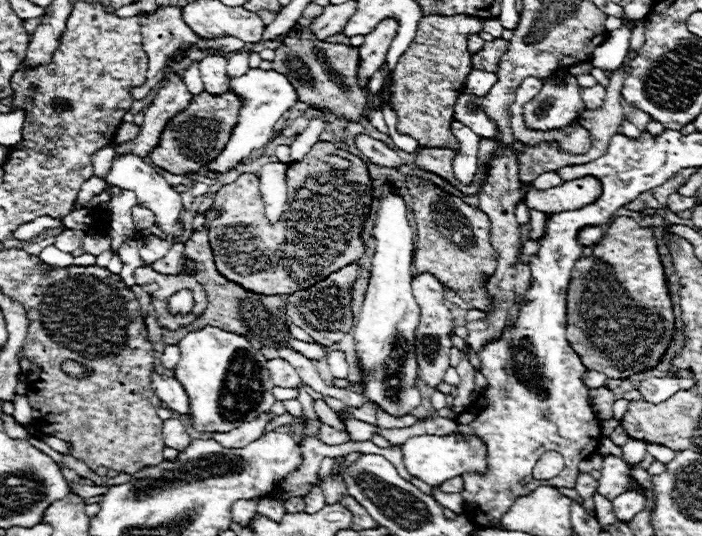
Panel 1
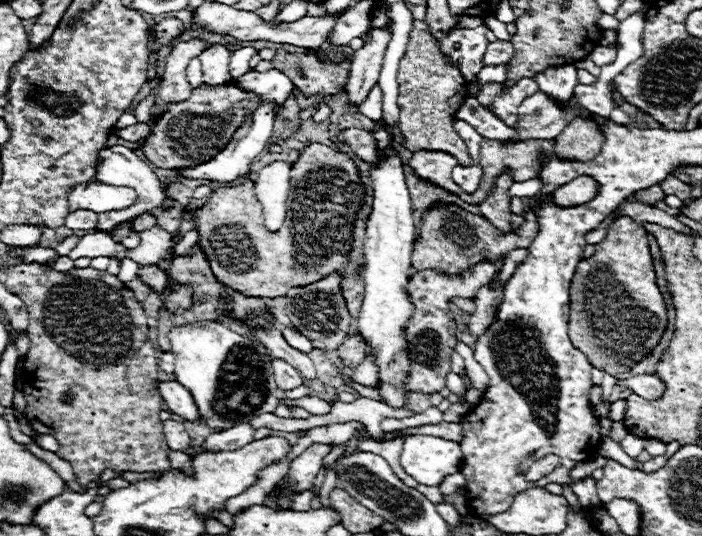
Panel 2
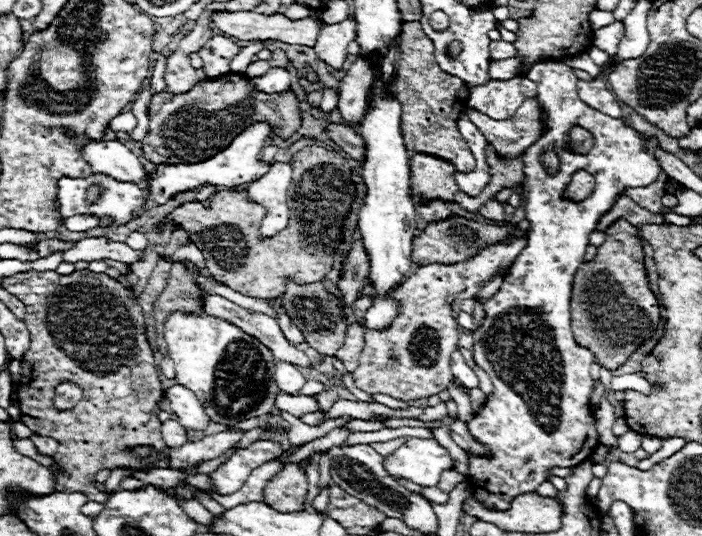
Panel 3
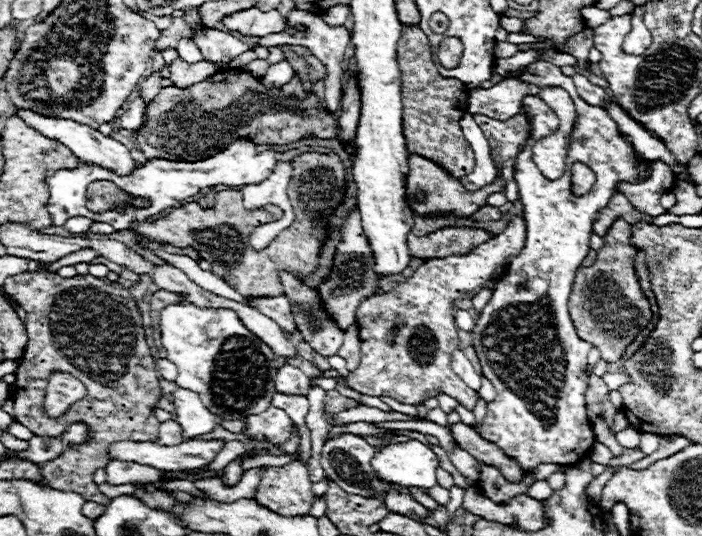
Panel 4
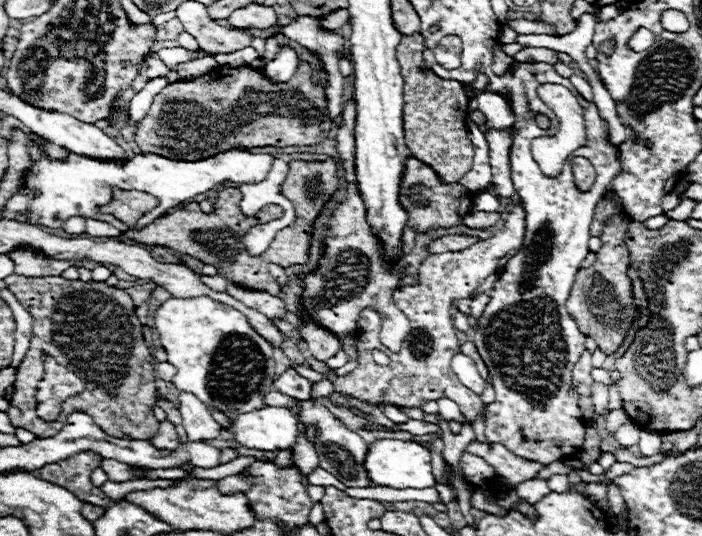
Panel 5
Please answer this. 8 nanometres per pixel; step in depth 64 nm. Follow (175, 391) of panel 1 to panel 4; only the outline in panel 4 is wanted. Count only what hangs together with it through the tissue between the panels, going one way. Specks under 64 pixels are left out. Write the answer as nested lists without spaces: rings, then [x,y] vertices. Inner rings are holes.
[[[178,388],[172,396],[176,420],[184,430],[184,438],[192,440],[210,434],[216,428],[216,416],[202,404],[196,392]]]

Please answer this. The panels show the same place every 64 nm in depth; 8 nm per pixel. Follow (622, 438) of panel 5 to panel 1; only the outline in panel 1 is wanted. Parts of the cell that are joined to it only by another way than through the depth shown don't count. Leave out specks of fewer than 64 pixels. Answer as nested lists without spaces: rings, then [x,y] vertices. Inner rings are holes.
[[[628,438],[628,442],[622,446],[622,452],[624,452],[624,460],[626,460],[626,462],[638,464],[638,462],[644,460],[644,454],[646,454],[646,442],[636,440],[636,438]]]

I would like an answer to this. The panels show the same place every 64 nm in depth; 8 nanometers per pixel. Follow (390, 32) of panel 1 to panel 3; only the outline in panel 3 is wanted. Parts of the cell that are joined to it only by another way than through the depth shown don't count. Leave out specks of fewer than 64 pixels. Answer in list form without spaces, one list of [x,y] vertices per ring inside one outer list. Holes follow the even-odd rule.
[[[358,56],[358,60],[346,70],[346,76],[340,82],[340,100],[338,100],[338,112],[342,114],[344,122],[352,128],[356,128],[356,124],[364,116],[366,98],[372,82],[374,82],[372,64],[368,62],[368,58]]]

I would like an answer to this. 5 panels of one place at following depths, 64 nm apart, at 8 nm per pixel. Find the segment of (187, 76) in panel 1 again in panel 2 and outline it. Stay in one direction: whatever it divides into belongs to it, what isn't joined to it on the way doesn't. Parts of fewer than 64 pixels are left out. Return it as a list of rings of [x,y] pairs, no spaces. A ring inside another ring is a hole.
[[[198,56],[192,58],[190,64],[188,64],[188,80],[190,80],[190,84],[192,84],[194,88],[202,84],[202,64],[200,64]]]

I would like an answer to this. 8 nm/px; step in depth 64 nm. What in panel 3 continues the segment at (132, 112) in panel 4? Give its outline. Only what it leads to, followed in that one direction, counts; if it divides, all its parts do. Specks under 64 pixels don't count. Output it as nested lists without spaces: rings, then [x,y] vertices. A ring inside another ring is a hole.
[[[124,112],[124,114],[116,116],[116,118],[110,122],[110,128],[112,128],[114,132],[120,132],[120,130],[130,132],[134,126],[136,126],[136,116],[134,116],[132,112]]]

